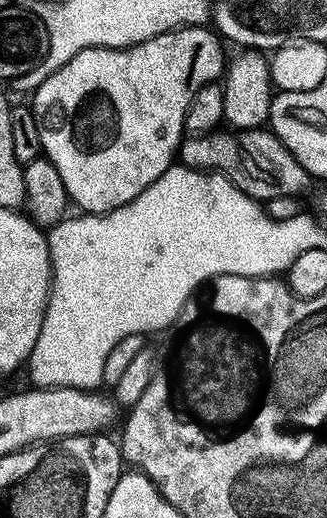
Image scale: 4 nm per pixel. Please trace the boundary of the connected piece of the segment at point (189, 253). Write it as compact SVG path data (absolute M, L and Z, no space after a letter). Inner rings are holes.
M172 165L167 171L170 172L170 175L164 172L159 179L152 181L152 185L148 185L148 189L144 189L144 193L140 193L140 197L136 197L131 203L120 209L109 211L107 215L82 213L79 214L79 219L67 217L61 223L56 223L49 228L48 242L52 268L50 298L46 301L46 312L40 329L40 337L36 337L36 345L28 360L30 379L34 382L31 384L35 388L75 387L81 391L97 388L104 377L104 360L108 358L108 352L118 342L124 341L124 337L129 335L145 336L146 331L158 331L161 327L166 327L169 323L173 324L177 320L183 305L207 282L206 259L210 259L210 255L214 255L214 271L220 271L223 275L274 277L285 272L302 253L309 251L306 247L302 247L302 243L306 243L306 239L310 239L310 235L306 235L306 227L302 227L302 223L306 223L306 213L291 217L294 221L294 243L282 243L282 239L286 239L286 227L278 227L278 220L274 220L266 214L265 206L259 200L244 194L231 179L226 178L225 174L199 171L185 165Z

